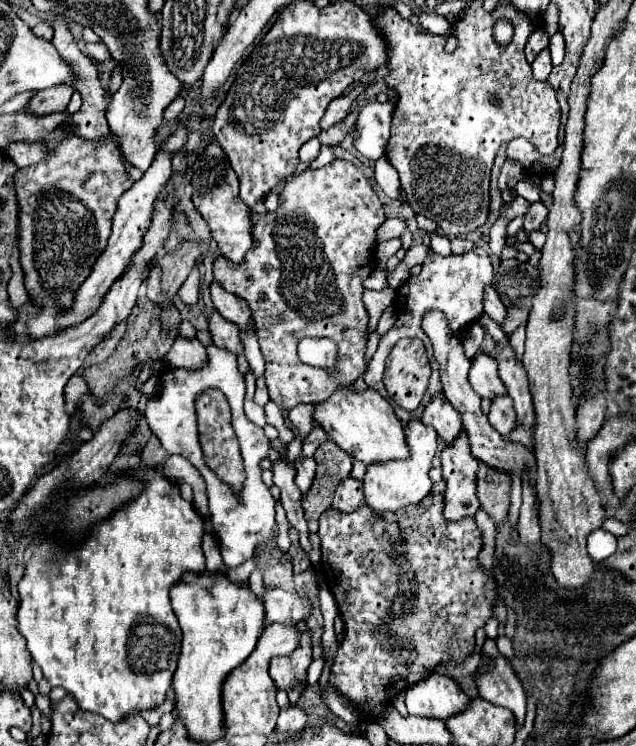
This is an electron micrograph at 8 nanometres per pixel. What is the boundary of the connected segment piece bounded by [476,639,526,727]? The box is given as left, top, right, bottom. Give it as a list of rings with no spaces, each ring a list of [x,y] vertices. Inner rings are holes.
[[[486,639],[482,655],[496,659],[496,665],[488,677],[476,677],[480,697],[490,701],[492,705],[510,709],[514,713],[516,725],[520,727],[524,723],[524,715],[526,715],[526,693],[524,693],[522,681],[514,675],[512,667],[498,653],[494,639]]]

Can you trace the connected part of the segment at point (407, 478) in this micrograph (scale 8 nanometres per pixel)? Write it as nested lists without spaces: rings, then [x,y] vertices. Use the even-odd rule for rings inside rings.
[[[410,421],[406,425],[406,441],[410,447],[408,461],[388,461],[388,463],[374,463],[368,467],[364,475],[364,503],[376,513],[382,515],[386,511],[396,511],[406,505],[418,505],[432,489],[432,481],[428,477],[432,457],[436,453],[436,431],[422,421]]]

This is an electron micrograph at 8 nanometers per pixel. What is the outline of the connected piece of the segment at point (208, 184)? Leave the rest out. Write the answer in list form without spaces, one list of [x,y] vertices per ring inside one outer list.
[[[212,143],[208,145],[192,165],[192,187],[194,187],[194,207],[200,211],[204,221],[210,225],[210,233],[214,241],[220,247],[220,253],[228,257],[234,263],[242,263],[246,257],[246,251],[252,249],[254,237],[252,237],[252,219],[250,219],[250,207],[238,197],[238,175],[228,163],[226,153],[220,145]]]

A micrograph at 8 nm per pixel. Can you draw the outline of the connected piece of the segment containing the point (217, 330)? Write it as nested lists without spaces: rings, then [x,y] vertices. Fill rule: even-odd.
[[[214,313],[210,317],[210,327],[208,331],[212,333],[212,339],[214,339],[214,345],[220,347],[220,349],[226,349],[226,351],[232,351],[236,357],[238,357],[238,369],[242,375],[246,375],[250,371],[248,367],[248,361],[244,357],[244,345],[240,341],[240,329],[238,325],[226,321],[222,315]]]

